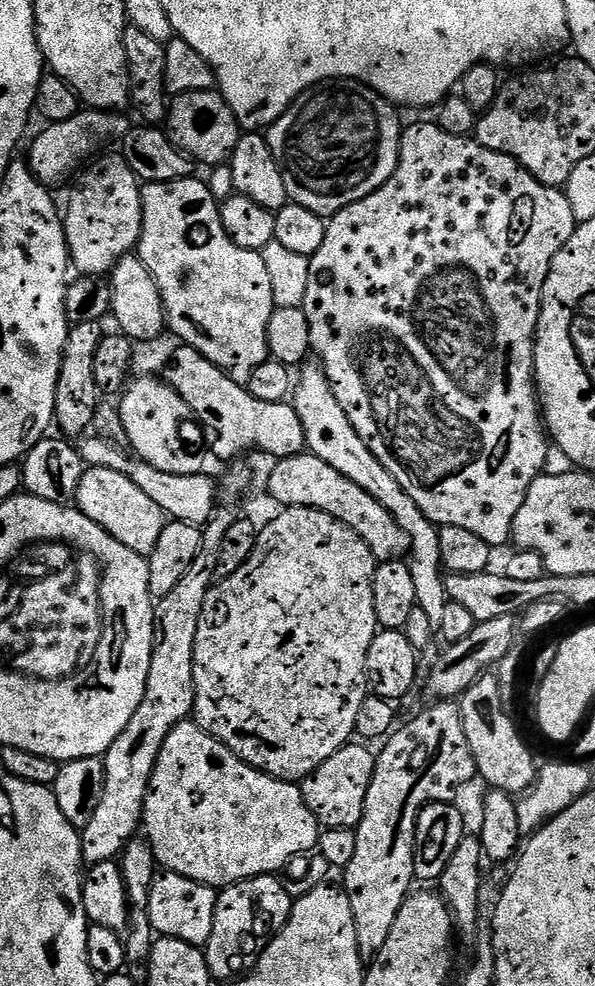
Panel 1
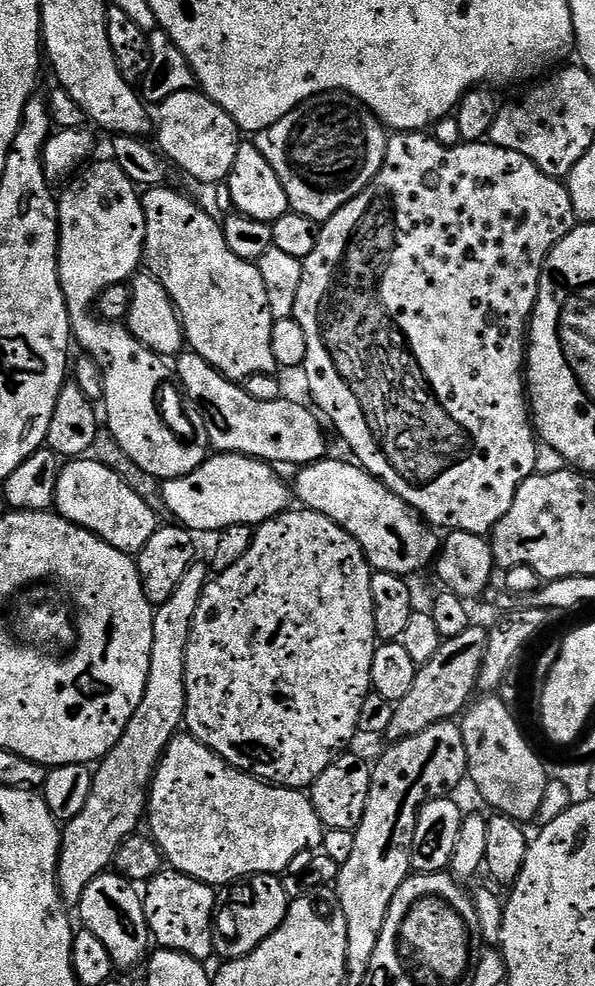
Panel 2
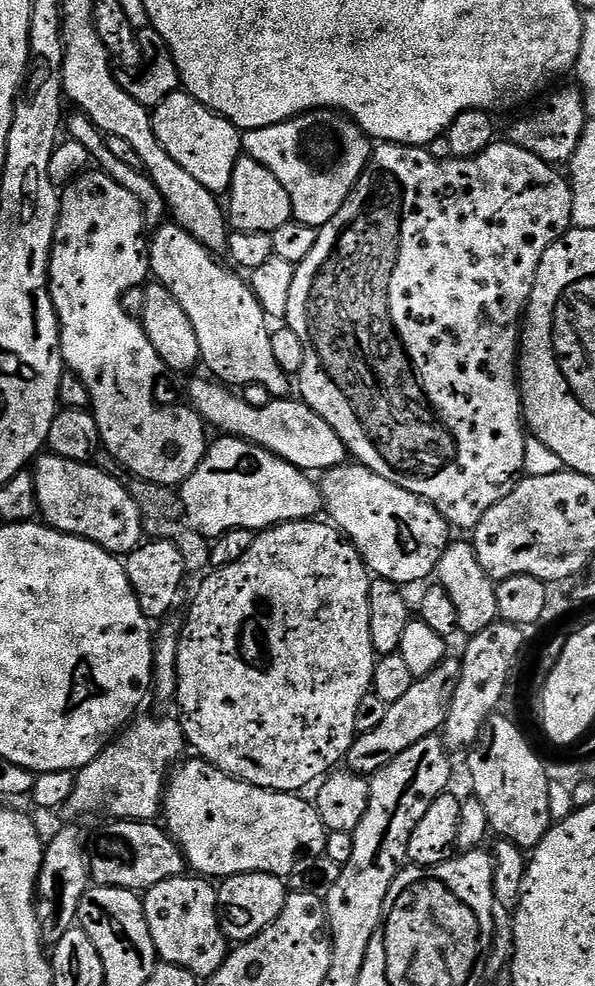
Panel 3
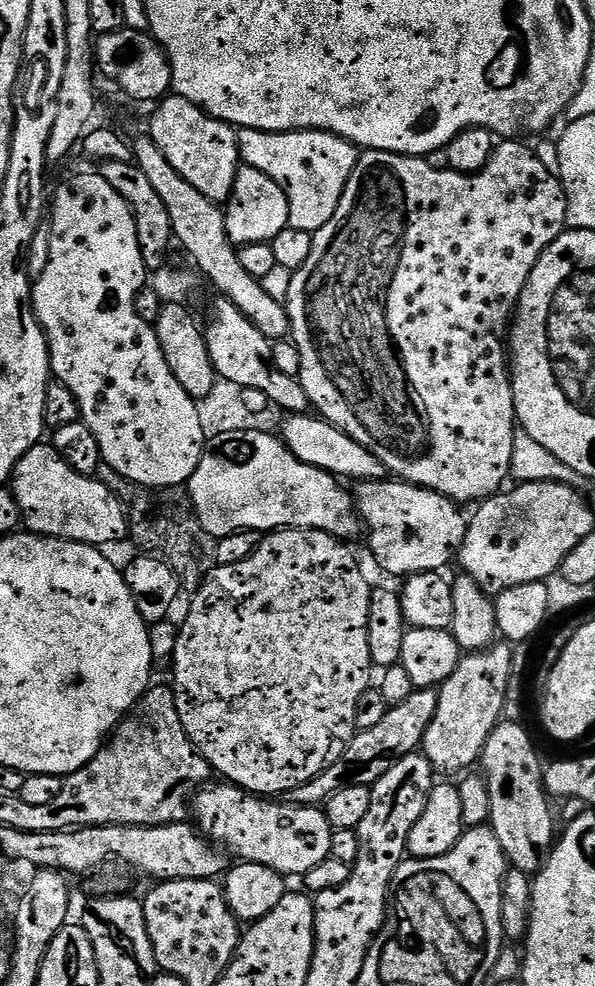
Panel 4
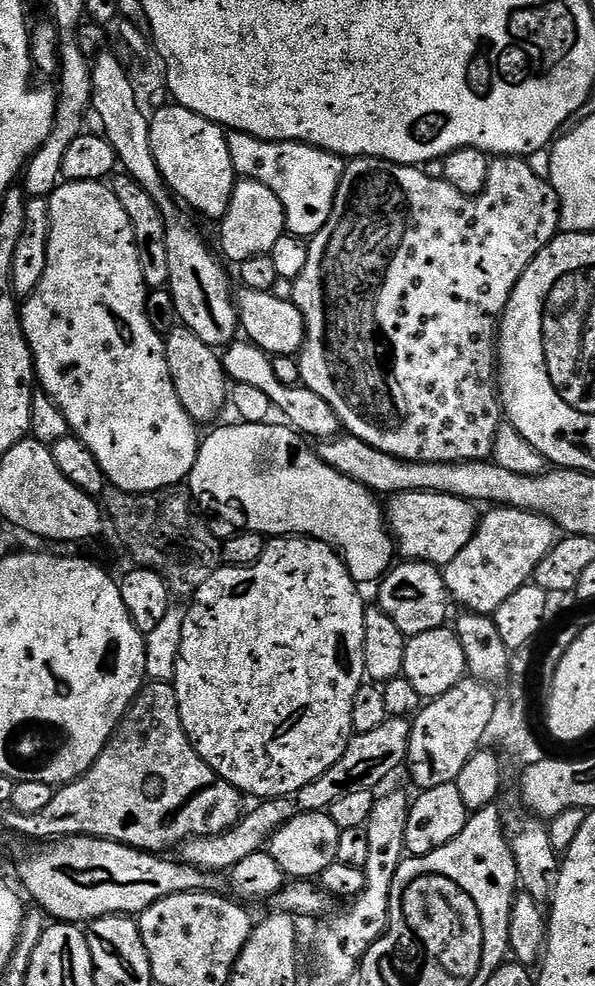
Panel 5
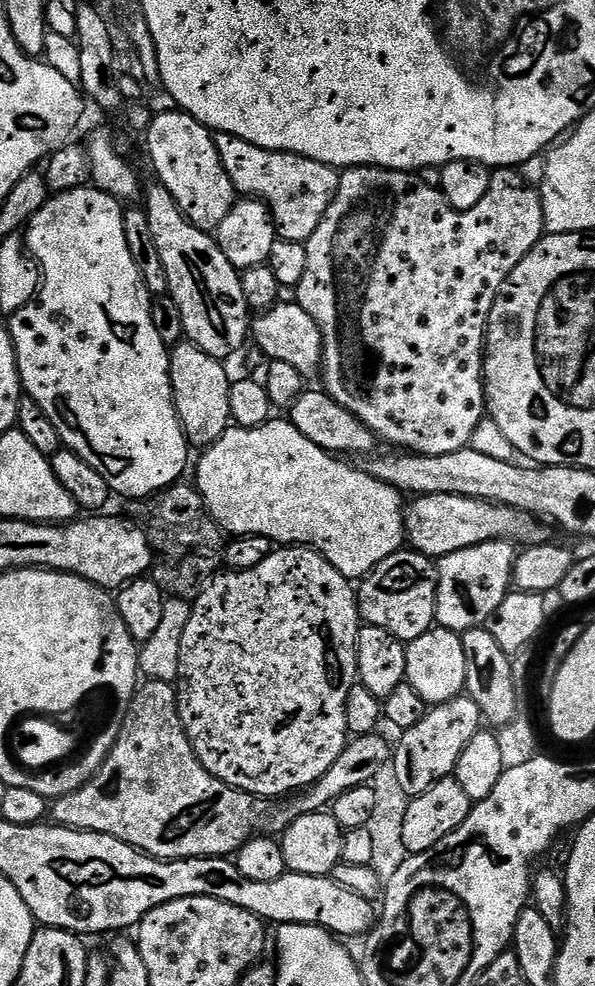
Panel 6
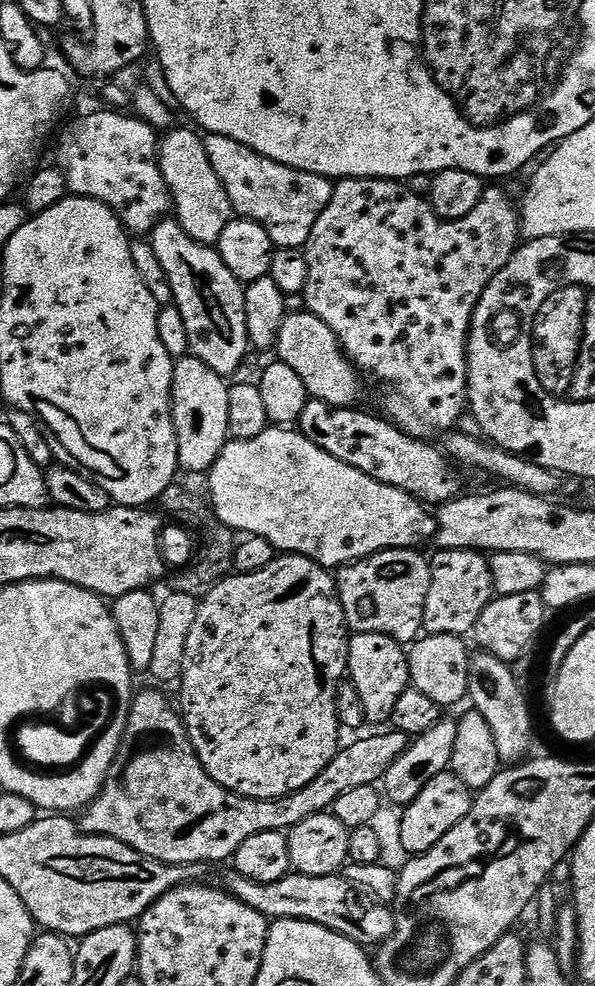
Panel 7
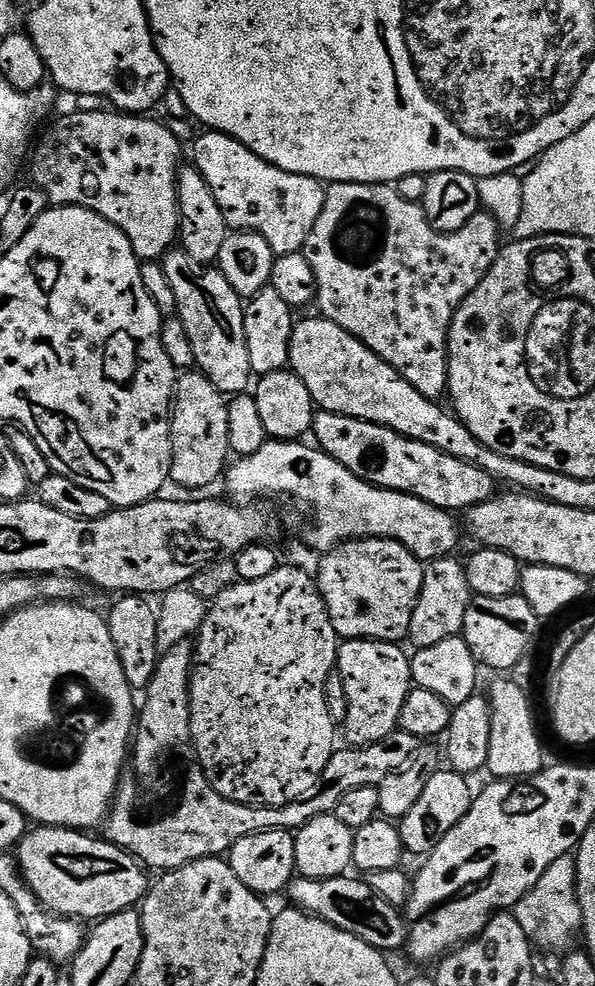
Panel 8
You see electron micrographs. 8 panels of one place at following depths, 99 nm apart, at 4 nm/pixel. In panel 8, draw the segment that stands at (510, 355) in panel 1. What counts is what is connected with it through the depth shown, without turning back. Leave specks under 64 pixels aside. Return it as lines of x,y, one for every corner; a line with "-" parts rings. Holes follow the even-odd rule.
336,182
324,193
322,214
318,214
318,222
314,222
314,230
310,230
302,251
304,257
310,262
310,270
314,270
315,304
319,315
325,320
342,326
342,330
346,330
354,338
361,340
370,351
378,354
378,358
382,358
387,364
394,366
394,370
398,370
398,374
402,374
402,378
406,378
406,382
410,382
410,386
414,386
426,398
439,401
448,391
448,331
452,325
452,319
458,306
474,291
478,282
482,282
482,278
486,278
490,266
494,266
496,256
502,247
500,235
502,235
500,225
485,210
477,212
474,218
470,218
470,222
466,222
466,226
462,226
462,230
439,232
434,230
434,226
430,226
423,207
414,202
406,202
406,198
402,198
402,194
398,194
391,183
341,184

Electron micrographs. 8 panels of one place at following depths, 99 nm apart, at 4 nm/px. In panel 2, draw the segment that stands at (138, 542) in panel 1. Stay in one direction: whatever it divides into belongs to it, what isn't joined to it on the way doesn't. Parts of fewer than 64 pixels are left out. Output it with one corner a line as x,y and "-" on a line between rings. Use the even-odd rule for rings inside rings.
72,458
61,467
56,491
55,511
62,518
93,532
118,550
139,554
158,527
156,512
143,496
134,494
128,483
114,470
91,458

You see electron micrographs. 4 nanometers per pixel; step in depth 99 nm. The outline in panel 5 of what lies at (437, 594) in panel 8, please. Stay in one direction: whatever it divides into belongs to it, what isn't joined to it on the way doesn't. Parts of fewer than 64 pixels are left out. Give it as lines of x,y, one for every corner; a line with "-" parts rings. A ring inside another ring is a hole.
492,506
489,512
479,517
476,525
476,533
470,538
470,542
450,563
443,565
444,581
448,587
449,597
461,604
461,609
477,612
480,616
492,616
518,590
523,584
529,583
535,577
538,562
546,558
546,554
556,544
558,529
550,516
544,516
540,512
527,512
522,508
506,508

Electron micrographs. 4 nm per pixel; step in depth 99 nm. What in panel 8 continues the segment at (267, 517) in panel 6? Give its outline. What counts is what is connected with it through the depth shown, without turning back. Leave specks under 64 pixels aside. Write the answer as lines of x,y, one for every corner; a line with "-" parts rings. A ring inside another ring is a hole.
272,440
264,444
258,454
239,457
226,472
227,495
240,502
289,496
305,504
312,511
312,525
305,530
304,540
316,554
329,552
349,540
370,538
398,542
421,562
441,560
455,553
460,544
460,528
453,513
430,506
430,502
422,502
422,498
414,498
405,492
374,486
346,470
346,466
320,451
319,447
304,443
308,442

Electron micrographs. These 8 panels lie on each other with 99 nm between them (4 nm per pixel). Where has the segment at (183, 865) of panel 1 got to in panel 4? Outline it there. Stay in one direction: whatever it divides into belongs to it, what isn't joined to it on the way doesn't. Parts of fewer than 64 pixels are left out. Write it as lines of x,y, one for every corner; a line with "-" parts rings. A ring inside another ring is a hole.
227,782
212,787
196,793
194,820
196,816
199,831
229,857
245,864
270,866
270,870
285,878
303,878
318,866
318,862
331,857
330,842
334,830
319,807
287,802
276,804
280,802
249,794

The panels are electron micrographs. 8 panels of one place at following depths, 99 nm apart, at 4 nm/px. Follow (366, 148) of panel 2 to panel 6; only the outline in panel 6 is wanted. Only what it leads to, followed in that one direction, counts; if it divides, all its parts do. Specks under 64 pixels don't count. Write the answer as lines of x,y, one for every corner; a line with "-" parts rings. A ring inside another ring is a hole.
218,132
215,138
218,158
222,158
222,166
226,174
230,174
230,182
237,193
244,198
261,200
268,207
279,239
307,242
314,230
318,230
326,210
330,210
338,194
340,172
305,156
254,146
234,134

